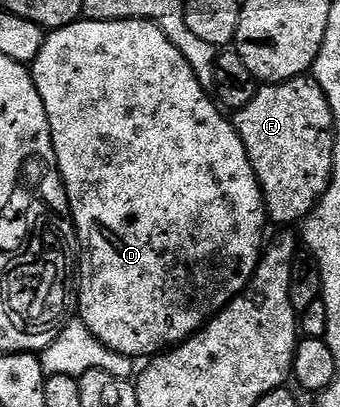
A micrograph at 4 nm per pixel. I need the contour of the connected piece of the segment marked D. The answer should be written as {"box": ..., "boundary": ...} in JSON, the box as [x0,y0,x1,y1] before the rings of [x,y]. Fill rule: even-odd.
{"box":[32,18,268,358],"boundary":[[[80,18],[75,24],[55,28],[47,35],[40,54],[33,62],[32,71],[36,82],[36,90],[40,90],[40,98],[44,102],[44,110],[48,114],[48,126],[50,127],[50,137],[54,147],[52,159],[58,164],[58,173],[62,175],[62,185],[66,188],[66,197],[70,203],[70,214],[74,217],[76,244],[80,249],[80,275],[76,280],[76,312],[82,324],[88,326],[88,330],[92,330],[92,334],[97,340],[104,342],[104,346],[108,346],[113,352],[118,352],[127,358],[133,358],[133,356],[150,358],[171,346],[181,344],[183,340],[190,339],[195,332],[202,331],[211,316],[221,312],[234,297],[239,296],[246,289],[246,285],[250,283],[250,279],[254,276],[254,271],[264,251],[262,231],[265,230],[266,224],[268,225],[266,202],[262,198],[262,188],[252,170],[252,162],[244,150],[244,142],[240,138],[240,134],[234,129],[233,123],[227,117],[226,120],[222,117],[224,115],[223,109],[211,99],[207,89],[200,86],[200,82],[194,73],[194,67],[184,58],[184,54],[180,54],[180,50],[176,50],[174,43],[167,38],[166,31],[154,23],[153,20],[92,20]]]}

